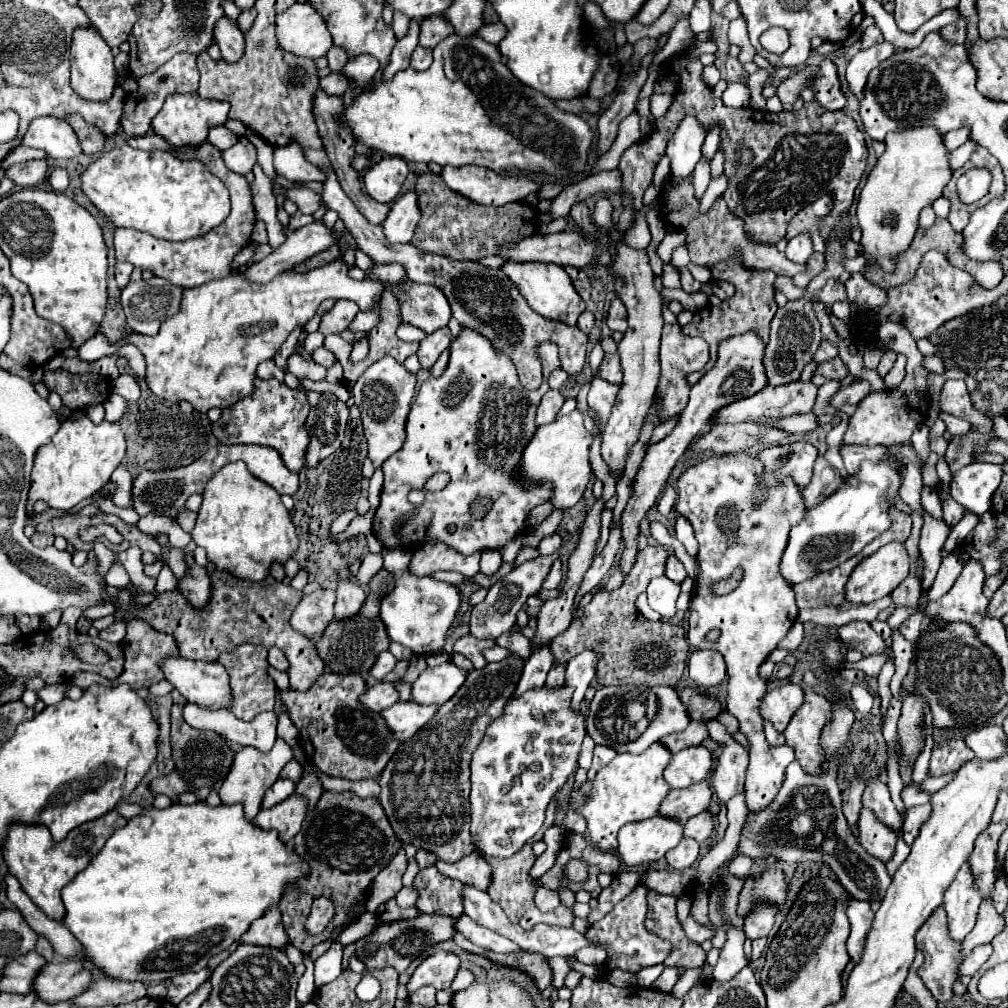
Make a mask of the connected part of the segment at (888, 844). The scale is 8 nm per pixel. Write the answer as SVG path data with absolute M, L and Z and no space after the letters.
M865 806L857 820L857 838L859 844L869 854L877 856L883 862L887 862L895 852L897 834L893 834L893 830L889 830L889 826L885 826L879 818L875 818L875 814Z

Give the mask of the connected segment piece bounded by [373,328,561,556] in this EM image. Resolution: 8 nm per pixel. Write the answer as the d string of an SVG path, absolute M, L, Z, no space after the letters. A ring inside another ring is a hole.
M463 328L457 340L451 342L451 358L447 364L447 370L439 378L427 378L423 386L417 392L417 398L411 406L409 418L407 418L407 438L401 450L393 454L393 458L383 462L383 490L381 490L381 504L375 512L373 518L373 534L379 538L383 548L395 548L395 546L405 546L405 550L415 552L427 542L443 542L455 552L461 554L475 554L475 552L485 552L485 550L499 550L505 546L505 542L511 542L513 538L527 534L527 518L529 512L547 502L553 494L553 486L549 482L535 484L535 488L527 486L525 480L519 474L519 462L525 446L529 444L529 438L537 432L535 424L535 414L537 406L543 398L543 394L549 390L547 378L549 374L561 366L557 344L553 342L543 342L539 346L539 356L543 364L543 384L537 390L525 390L521 382L517 382L517 372L509 356L497 352L487 338L477 334L475 330ZM435 472L447 472L451 476L449 484L435 494L427 494L425 502L419 508L413 508L407 500L407 494L411 490L423 490L425 482L435 474ZM485 496L493 504L487 512L487 518L477 520L471 514L471 504L479 498ZM397 518L407 520L409 526L399 526ZM455 524L457 530L455 534L447 532L447 526Z

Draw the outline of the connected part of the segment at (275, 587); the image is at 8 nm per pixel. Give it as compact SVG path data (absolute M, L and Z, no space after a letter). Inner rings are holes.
M215 570L211 574L213 582L213 596L211 602L205 610L193 610L185 602L185 598L173 590L159 594L153 602L151 608L141 612L139 618L147 620L155 630L161 630L169 636L175 638L179 654L185 658L205 658L207 662L215 660L221 652L233 650L235 646L249 642L249 644L259 644L265 646L267 650L277 646L283 650L283 654L289 660L289 680L293 690L309 690L313 682L323 674L323 662L315 652L315 644L305 638L303 634L297 634L289 618L303 598L303 592L293 590L291 586L273 580L273 576L267 576L261 582L251 582L243 578L231 578L229 582L229 572Z

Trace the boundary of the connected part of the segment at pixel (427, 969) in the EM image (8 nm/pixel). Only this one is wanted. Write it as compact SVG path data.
M435 952L431 956L427 956L415 970L415 974L411 976L407 988L409 992L425 986L425 984L431 984L435 986L437 990L443 990L443 988L449 988L457 970L459 970L459 962L461 958L455 954L455 952Z

